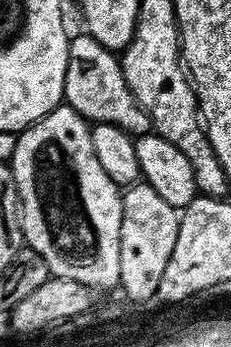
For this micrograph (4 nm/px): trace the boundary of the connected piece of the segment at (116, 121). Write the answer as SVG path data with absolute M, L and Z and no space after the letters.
M87 34L73 35L69 39L63 103L69 104L83 120L92 124L118 126L133 138L152 132L152 123L146 110L140 108L130 86L126 86L117 53Z

